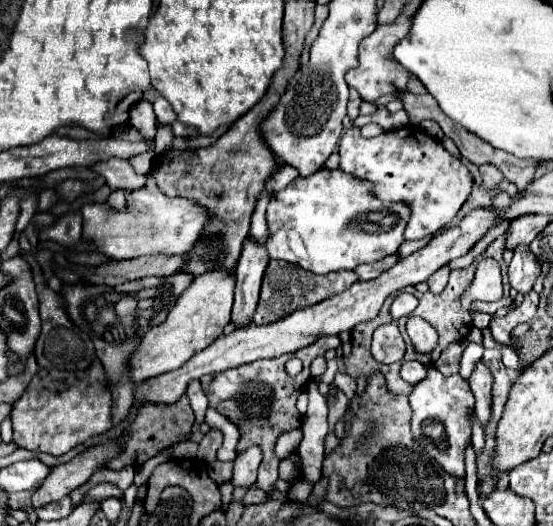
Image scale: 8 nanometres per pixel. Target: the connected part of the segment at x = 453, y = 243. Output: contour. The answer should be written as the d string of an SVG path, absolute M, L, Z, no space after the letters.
M474 209L456 227L446 229L442 235L430 239L430 243L424 249L412 253L406 259L400 259L392 269L384 271L380 277L376 277L372 281L356 281L352 287L348 287L346 291L342 291L342 293L338 293L330 299L324 299L316 305L294 311L284 321L276 321L276 323L270 323L270 325L250 323L242 329L236 329L230 335L220 335L210 347L196 353L180 369L168 371L160 377L152 377L152 379L140 383L136 387L136 399L144 401L144 403L176 403L176 399L186 393L188 383L194 381L194 379L200 379L202 375L216 375L216 373L222 373L226 369L240 367L244 363L252 363L252 361L258 361L258 359L272 359L272 357L280 357L284 353L294 353L300 347L312 345L314 341L318 341L318 337L338 335L342 331L350 331L354 325L364 323L368 319L374 319L388 295L396 293L402 287L426 281L434 271L444 267L448 261L466 255L468 249L494 223L498 223L498 219L500 217L494 213L494 209Z

